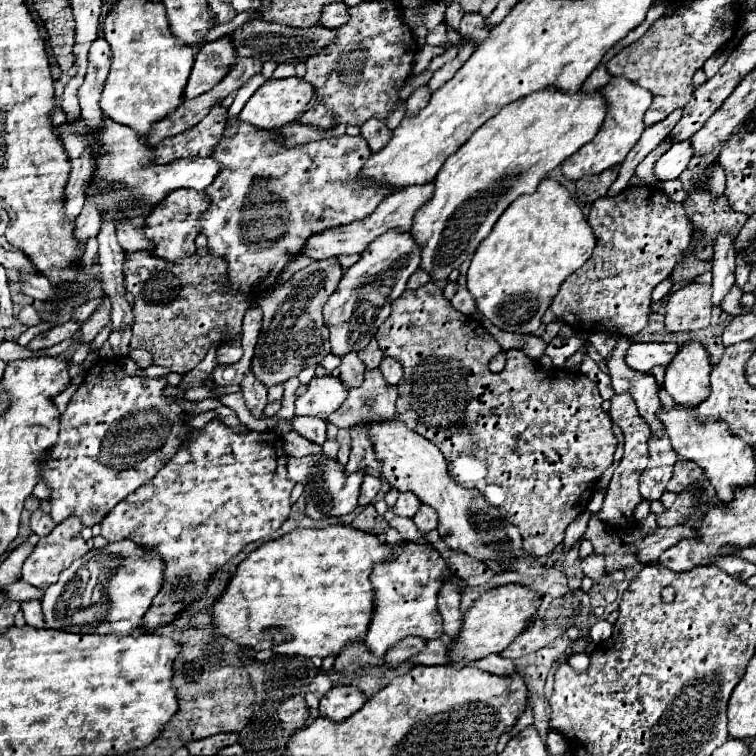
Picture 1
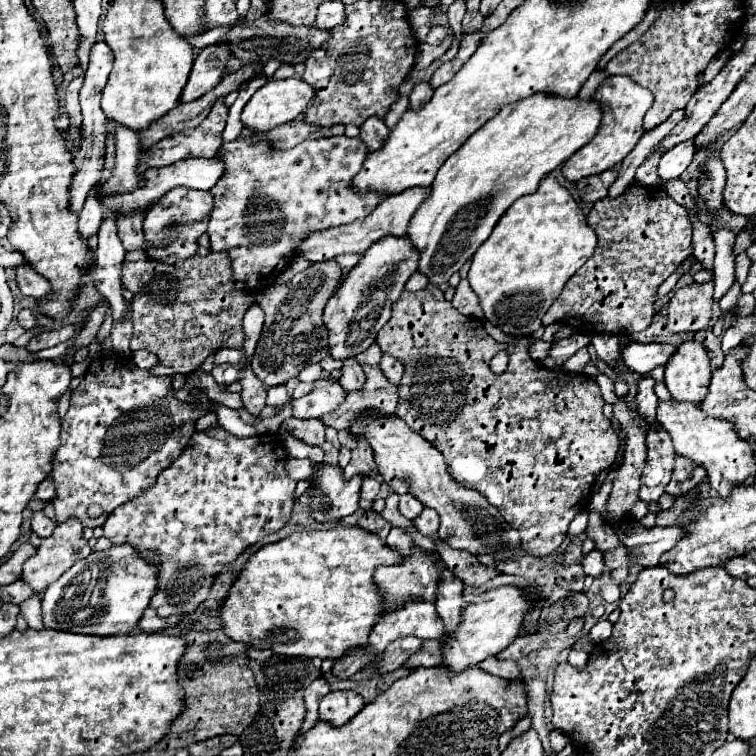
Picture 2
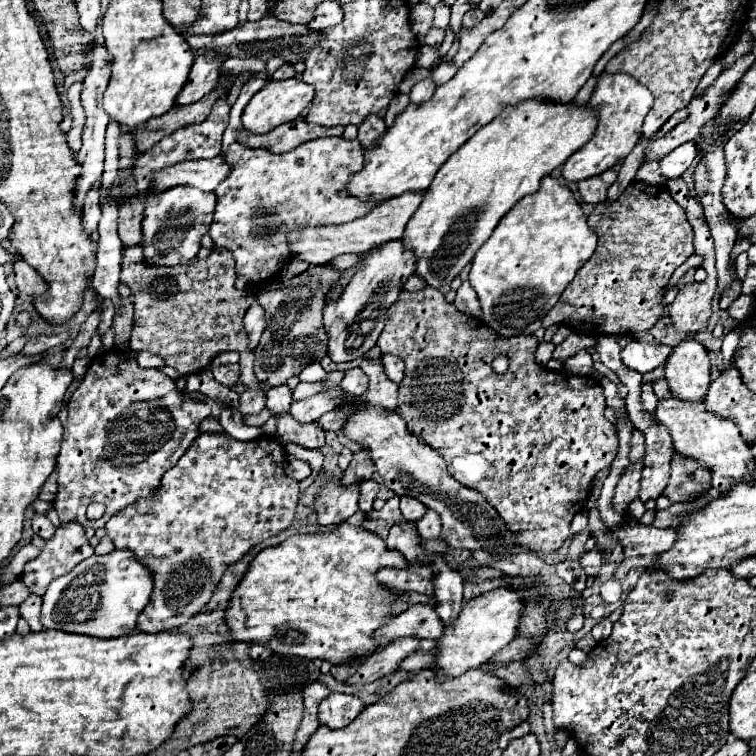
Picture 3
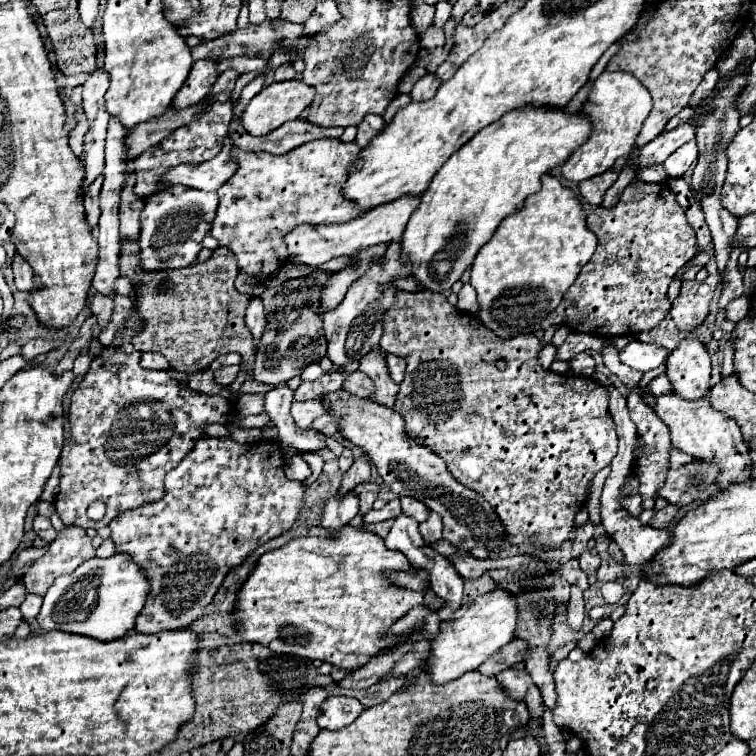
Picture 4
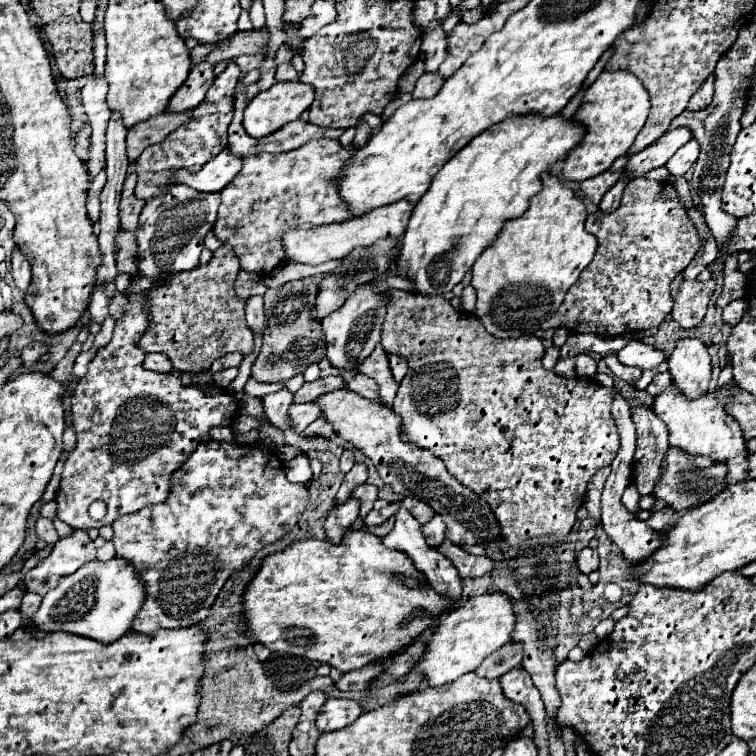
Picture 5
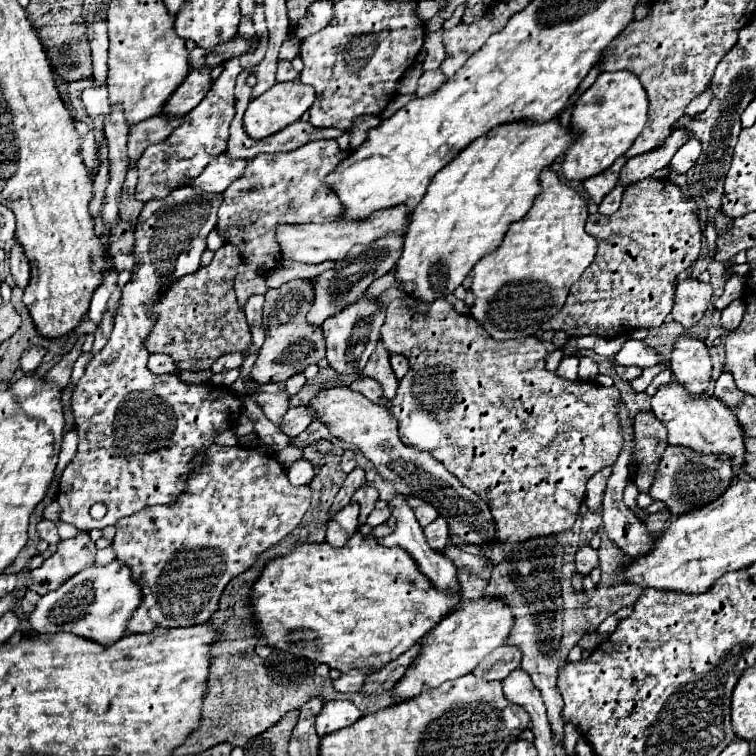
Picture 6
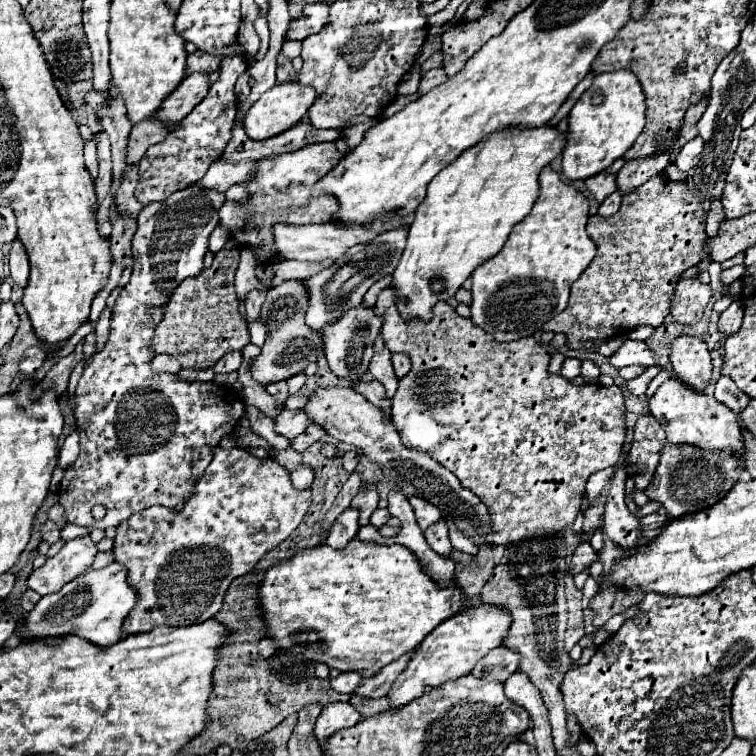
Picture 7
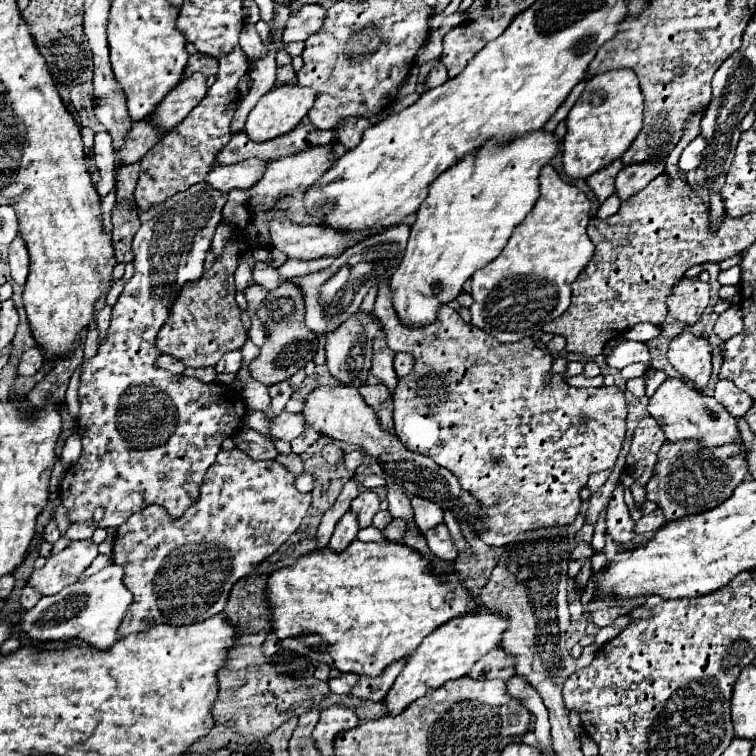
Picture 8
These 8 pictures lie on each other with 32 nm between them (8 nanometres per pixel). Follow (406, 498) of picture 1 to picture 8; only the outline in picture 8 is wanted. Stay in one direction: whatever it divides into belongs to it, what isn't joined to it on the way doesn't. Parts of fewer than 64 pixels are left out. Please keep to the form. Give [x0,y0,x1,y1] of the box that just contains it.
[412,498,442,532]

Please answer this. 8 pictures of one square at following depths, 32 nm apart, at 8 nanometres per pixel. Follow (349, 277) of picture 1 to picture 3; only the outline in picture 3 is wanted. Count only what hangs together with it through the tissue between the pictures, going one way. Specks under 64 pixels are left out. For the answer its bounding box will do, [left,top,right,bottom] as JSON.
[324,240,416,362]

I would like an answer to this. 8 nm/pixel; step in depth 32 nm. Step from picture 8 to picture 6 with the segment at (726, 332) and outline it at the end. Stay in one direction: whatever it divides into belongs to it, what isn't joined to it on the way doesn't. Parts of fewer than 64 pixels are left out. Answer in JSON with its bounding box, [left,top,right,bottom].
[722,300,746,330]

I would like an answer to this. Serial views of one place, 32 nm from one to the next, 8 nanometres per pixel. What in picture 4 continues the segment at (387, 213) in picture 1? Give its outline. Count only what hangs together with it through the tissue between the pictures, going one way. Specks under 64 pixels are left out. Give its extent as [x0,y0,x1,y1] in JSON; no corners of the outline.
[286,196,420,266]

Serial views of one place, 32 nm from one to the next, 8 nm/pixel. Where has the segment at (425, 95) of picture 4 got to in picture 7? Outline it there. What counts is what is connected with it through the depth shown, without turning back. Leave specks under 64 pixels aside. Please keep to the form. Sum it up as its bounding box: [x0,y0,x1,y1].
[418,68,448,96]

